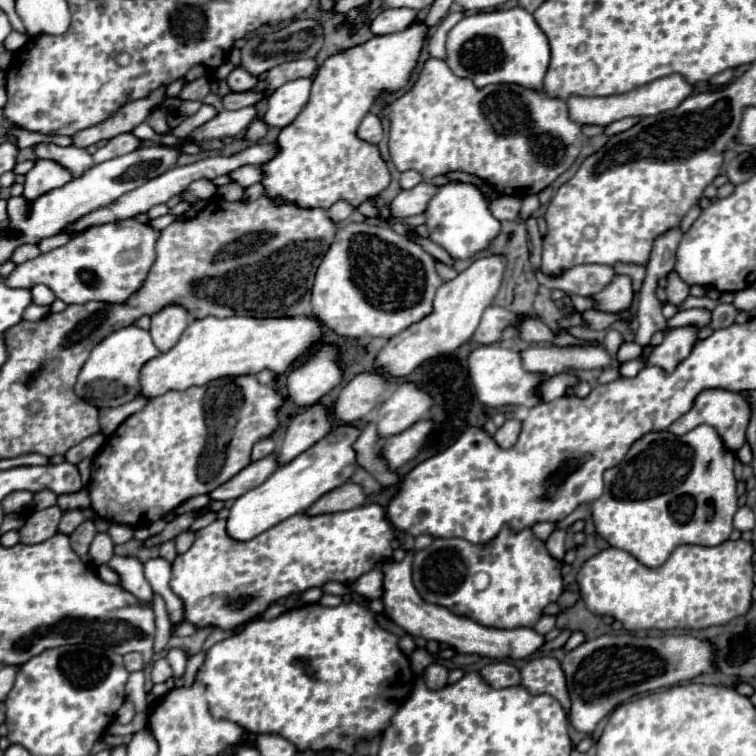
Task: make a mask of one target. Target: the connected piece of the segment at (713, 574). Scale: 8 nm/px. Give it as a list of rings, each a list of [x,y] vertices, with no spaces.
[[[726,540],[720,546],[694,546],[684,544],[678,546],[670,558],[658,566],[648,568],[640,564],[632,554],[620,548],[606,548],[600,554],[592,556],[578,572],[578,588],[590,612],[598,616],[612,616],[622,622],[624,630],[704,630],[710,626],[720,626],[730,622],[736,616],[742,616],[752,606],[752,590],[754,590],[754,546],[746,540]]]

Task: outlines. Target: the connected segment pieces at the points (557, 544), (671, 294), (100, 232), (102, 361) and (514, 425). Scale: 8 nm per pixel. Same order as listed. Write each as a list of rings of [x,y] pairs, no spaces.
[[[556,528],[556,530],[548,536],[548,540],[546,540],[548,552],[550,552],[554,558],[558,558],[558,560],[562,560],[562,558],[564,558],[564,552],[566,552],[566,548],[564,548],[564,538],[566,538],[566,532],[560,530],[560,528]]]
[[[670,272],[668,274],[668,288],[666,288],[666,294],[668,294],[668,302],[674,304],[674,306],[680,306],[688,294],[690,294],[690,286],[680,280],[680,276],[676,272]]]
[[[136,220],[92,226],[84,234],[72,238],[66,246],[18,264],[6,278],[6,284],[12,288],[32,288],[36,284],[44,284],[52,288],[56,298],[66,304],[86,304],[92,300],[124,304],[132,294],[140,290],[140,286],[144,286],[152,262],[156,260],[154,246],[158,238],[160,230]]]
[[[136,324],[120,328],[92,348],[90,358],[82,368],[74,390],[80,398],[94,404],[96,408],[116,408],[116,406],[122,406],[126,402],[132,402],[142,390],[140,388],[142,366],[148,360],[158,358],[160,354],[162,352],[154,346],[148,330],[142,330]]]
[[[508,420],[502,428],[496,430],[494,440],[496,440],[496,444],[498,444],[500,448],[506,450],[506,448],[510,448],[510,446],[516,444],[518,434],[520,434],[520,422],[518,422],[518,420]]]

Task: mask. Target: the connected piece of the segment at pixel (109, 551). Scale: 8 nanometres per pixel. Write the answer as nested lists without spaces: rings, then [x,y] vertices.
[[[98,532],[90,544],[90,562],[94,566],[106,564],[114,556],[114,542],[108,532]]]

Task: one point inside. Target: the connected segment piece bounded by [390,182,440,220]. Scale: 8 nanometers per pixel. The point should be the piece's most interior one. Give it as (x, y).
(408, 203)

